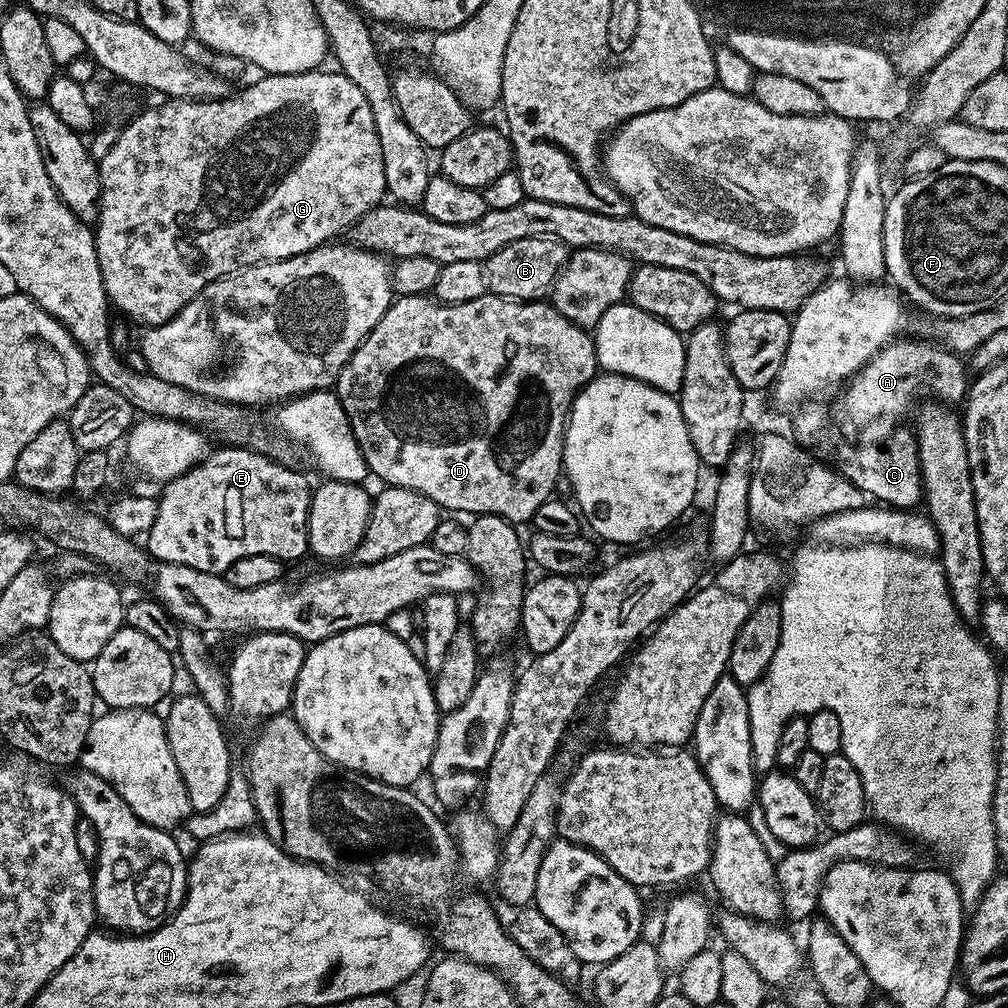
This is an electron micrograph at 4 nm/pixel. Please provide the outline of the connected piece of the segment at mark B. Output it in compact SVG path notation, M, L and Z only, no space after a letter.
M549 236L518 238L518 242L502 246L502 250L494 253L489 260L483 261L488 292L494 296L508 296L511 300L534 300L543 297L556 281L556 275L568 261L569 255L567 244Z

